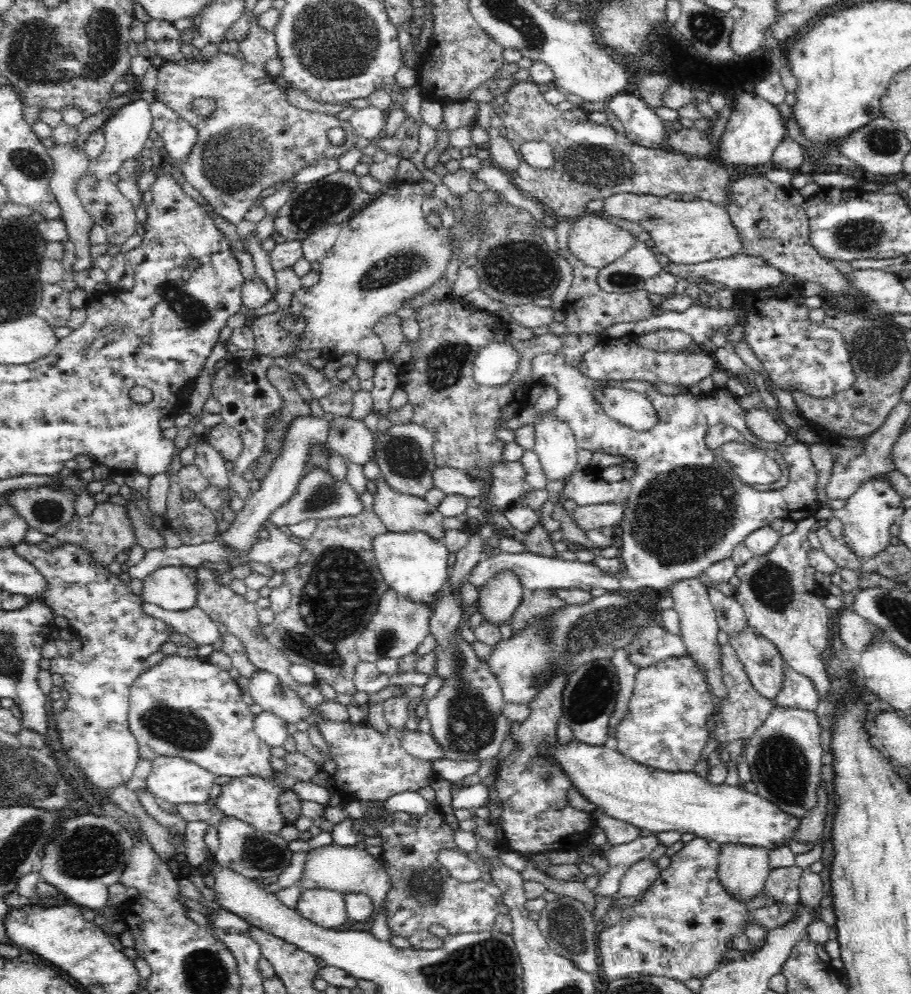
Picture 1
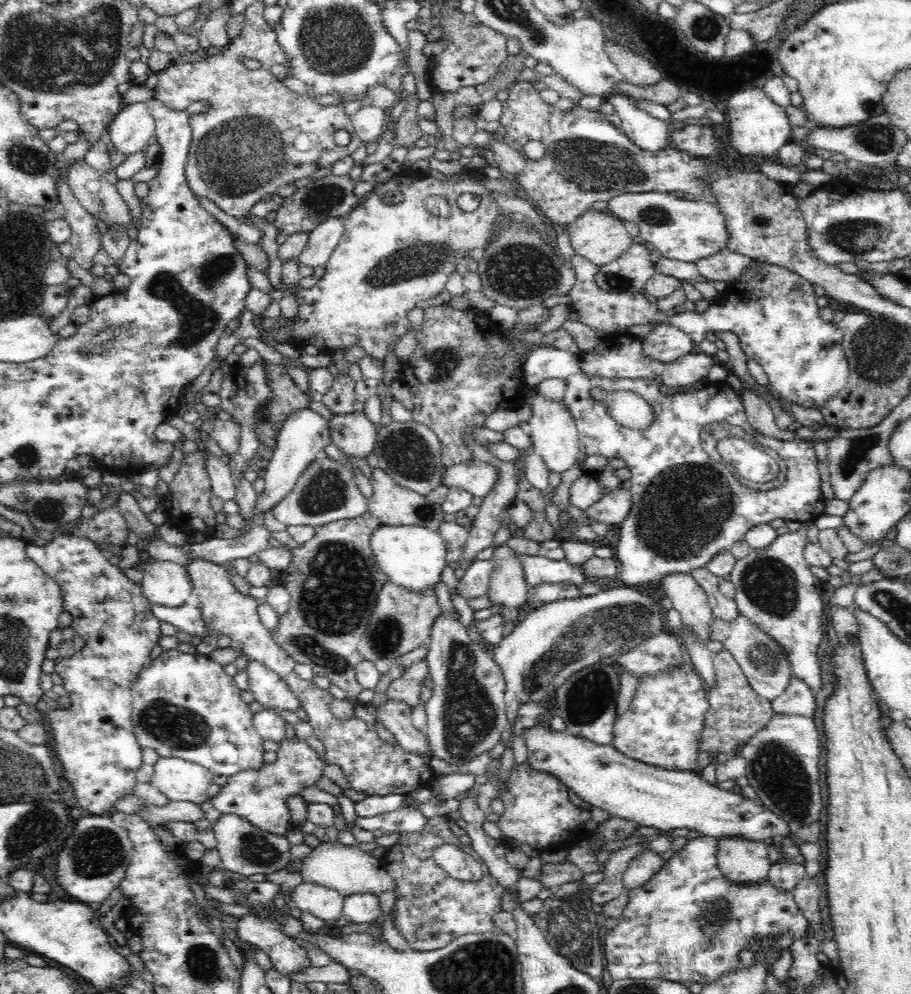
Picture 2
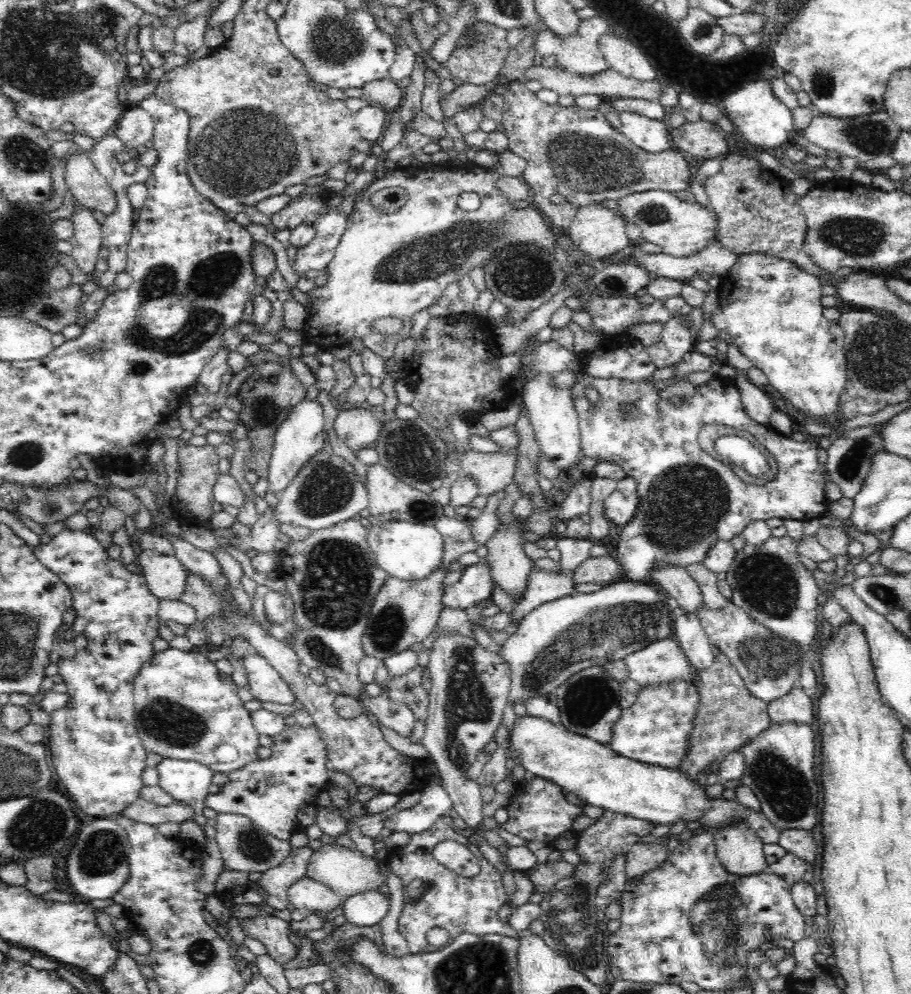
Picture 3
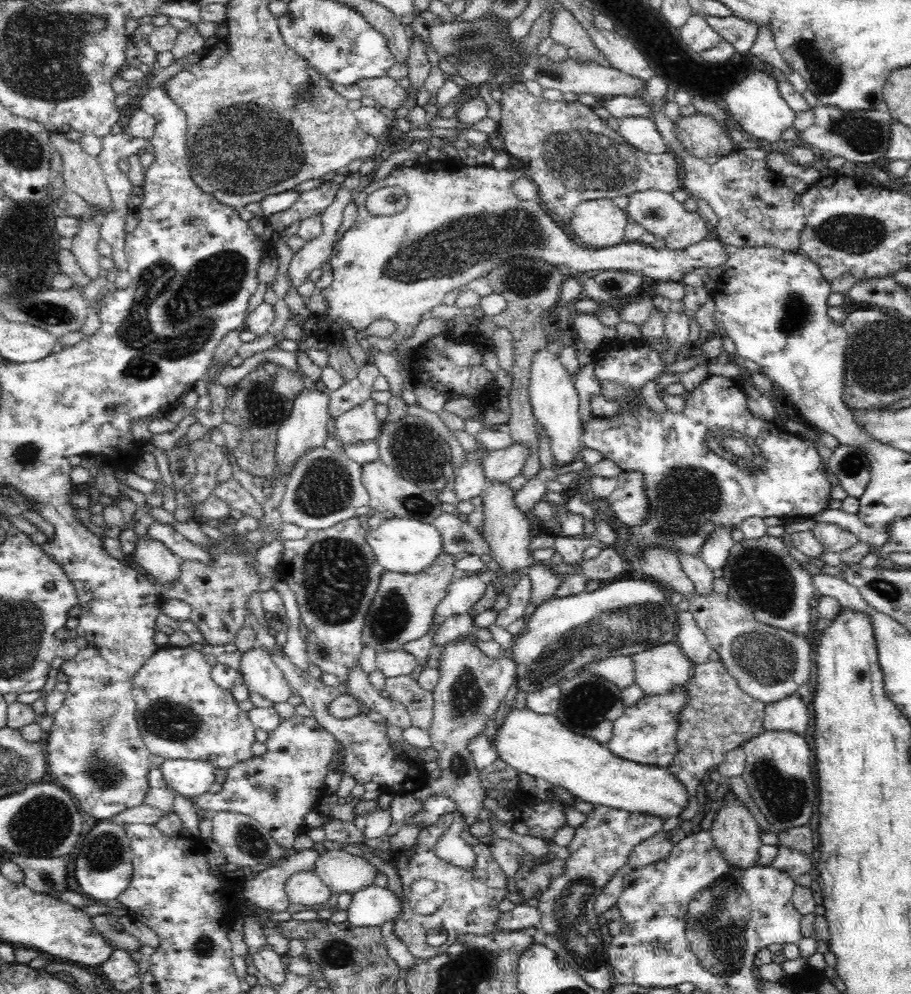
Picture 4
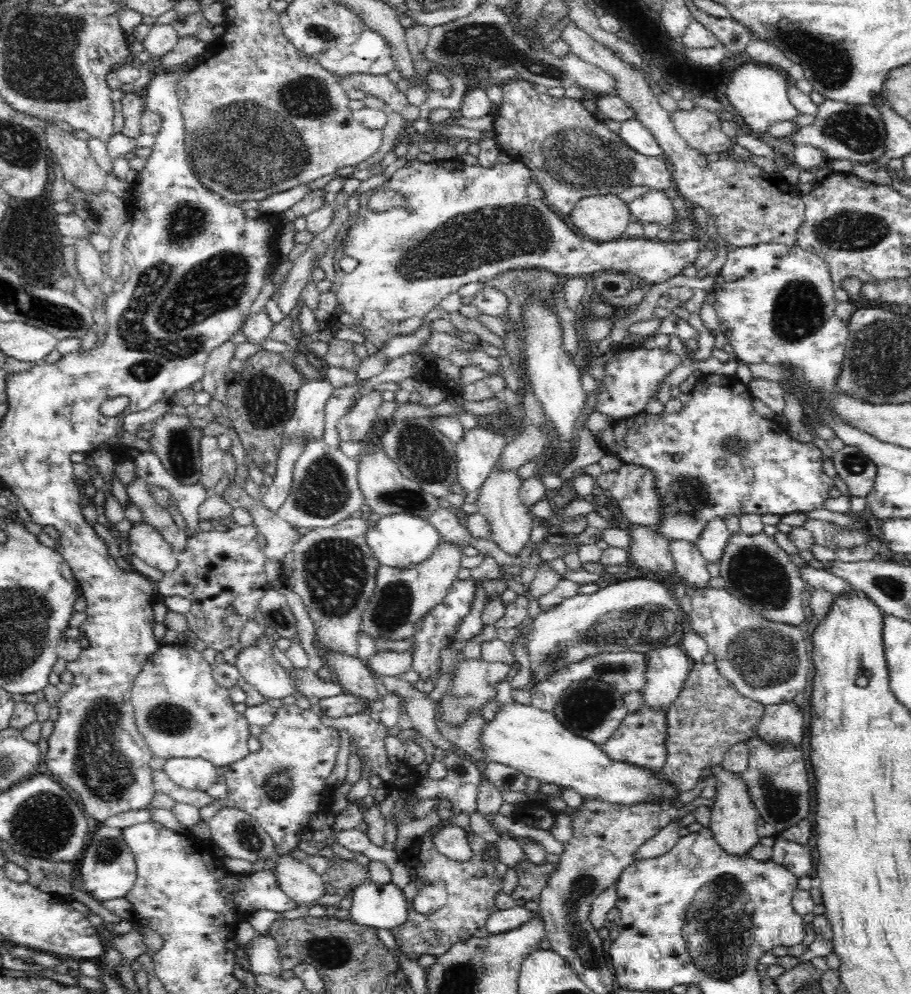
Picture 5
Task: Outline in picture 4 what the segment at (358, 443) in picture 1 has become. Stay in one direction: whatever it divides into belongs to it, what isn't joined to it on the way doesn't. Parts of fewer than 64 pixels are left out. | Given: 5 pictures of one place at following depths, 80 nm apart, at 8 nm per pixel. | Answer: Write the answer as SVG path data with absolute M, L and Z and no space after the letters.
M368 398L335 419L336 436L344 445L377 438L382 424L376 417L376 405L372 398Z

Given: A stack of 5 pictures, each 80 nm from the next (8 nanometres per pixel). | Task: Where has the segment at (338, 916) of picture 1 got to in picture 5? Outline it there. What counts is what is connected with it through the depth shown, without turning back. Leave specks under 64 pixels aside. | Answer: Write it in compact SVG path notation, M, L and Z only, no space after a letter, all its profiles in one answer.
M290 853L279 855L273 870L281 889L298 905L311 907L318 898L331 891L320 874Z

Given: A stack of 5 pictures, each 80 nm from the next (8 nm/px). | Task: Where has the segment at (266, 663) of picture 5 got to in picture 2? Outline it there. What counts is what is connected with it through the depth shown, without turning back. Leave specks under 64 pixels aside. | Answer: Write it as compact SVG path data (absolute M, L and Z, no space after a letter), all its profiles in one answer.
M249 660L246 669L249 678L249 690L254 700L263 704L265 708L283 708L295 710L300 706L298 697L288 685L281 680L274 670L267 668L262 662Z

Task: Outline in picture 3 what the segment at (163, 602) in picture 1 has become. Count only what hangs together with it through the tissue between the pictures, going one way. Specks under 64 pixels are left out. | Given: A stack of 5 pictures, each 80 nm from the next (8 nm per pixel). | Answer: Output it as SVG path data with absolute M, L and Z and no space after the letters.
M154 549L137 550L136 564L139 565L147 589L160 602L178 602L186 594L187 569L175 555L164 555Z

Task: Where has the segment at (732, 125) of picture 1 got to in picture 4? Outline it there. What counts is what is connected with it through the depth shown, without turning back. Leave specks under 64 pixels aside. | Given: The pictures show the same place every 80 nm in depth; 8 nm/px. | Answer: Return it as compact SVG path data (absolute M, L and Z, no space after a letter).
M752 70L748 75L730 89L726 94L728 111L734 116L734 120L740 122L742 130L746 130L752 138L756 140L766 140L766 142L777 142L780 134L792 128L795 120L795 112L782 99L782 93L778 89L778 81L774 76L762 70Z

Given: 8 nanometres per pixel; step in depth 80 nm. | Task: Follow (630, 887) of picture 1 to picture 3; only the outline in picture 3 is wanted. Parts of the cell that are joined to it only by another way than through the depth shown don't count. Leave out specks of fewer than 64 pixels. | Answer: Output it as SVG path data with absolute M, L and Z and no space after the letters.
M636 843L627 851L626 857L626 878L639 877L646 872L652 872L665 862L669 855L666 844L655 843Z

